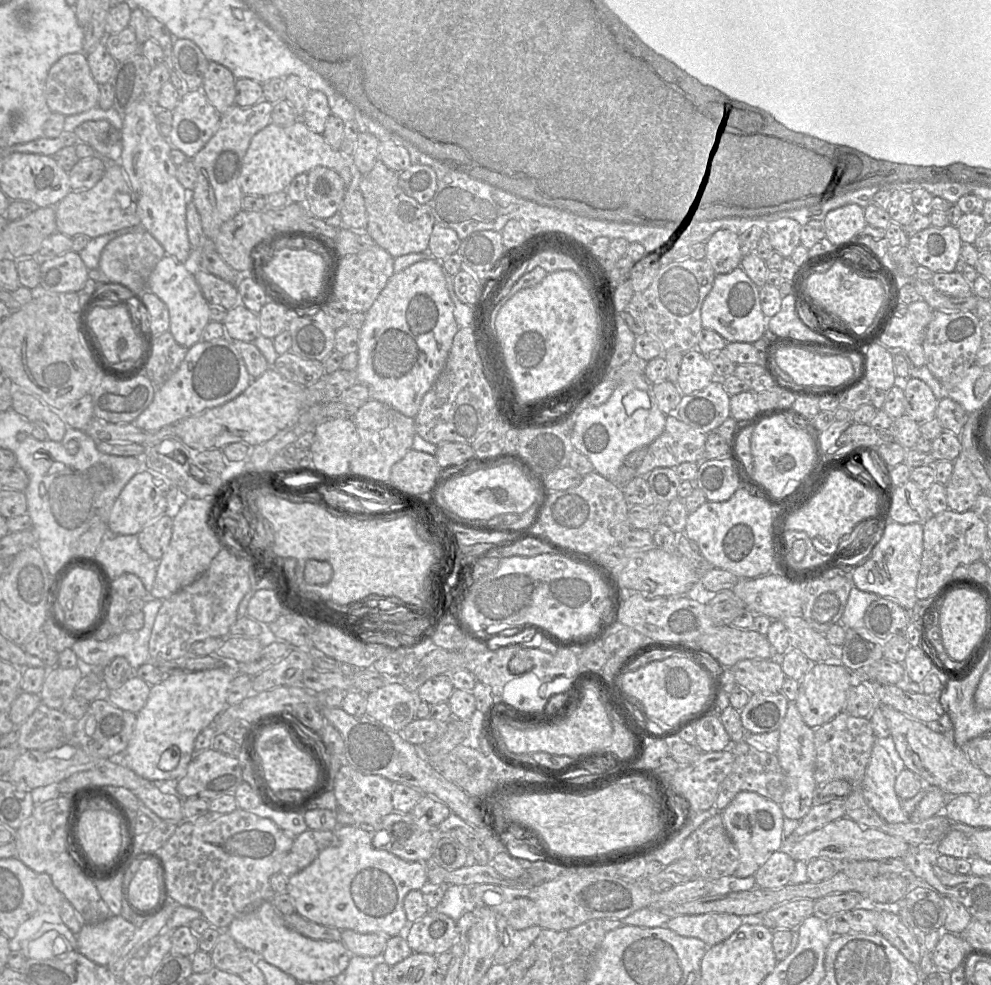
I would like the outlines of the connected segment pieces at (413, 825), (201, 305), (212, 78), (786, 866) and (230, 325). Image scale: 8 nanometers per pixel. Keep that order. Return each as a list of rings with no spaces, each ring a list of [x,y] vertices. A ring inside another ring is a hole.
[[[393,811],[372,829],[372,845],[408,862],[432,858],[442,833],[438,826],[419,821],[411,813]]]
[[[165,255],[150,274],[147,290],[157,295],[168,307],[169,331],[180,345],[190,348],[202,340],[203,331],[210,322],[210,304],[203,296],[191,266]]]
[[[210,61],[201,90],[216,111],[223,115],[235,104],[235,84],[236,78],[228,68]]]
[[[773,852],[754,873],[756,887],[779,888],[789,883],[796,861],[786,852]]]
[[[242,304],[228,310],[222,322],[226,331],[226,337],[231,340],[253,342],[258,336],[259,313],[254,313]]]

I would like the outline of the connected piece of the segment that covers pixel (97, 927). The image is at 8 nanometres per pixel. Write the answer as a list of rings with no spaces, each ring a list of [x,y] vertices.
[[[121,915],[84,924],[76,936],[76,949],[99,965],[108,965],[131,939],[137,926]]]

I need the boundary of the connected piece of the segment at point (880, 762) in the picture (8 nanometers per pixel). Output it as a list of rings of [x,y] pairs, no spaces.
[[[876,741],[865,768],[862,794],[868,804],[890,823],[904,823],[910,820],[894,789],[897,775],[890,755]]]

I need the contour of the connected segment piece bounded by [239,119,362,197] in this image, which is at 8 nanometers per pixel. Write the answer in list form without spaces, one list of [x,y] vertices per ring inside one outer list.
[[[302,119],[282,127],[270,123],[251,139],[239,176],[244,195],[262,196],[285,192],[295,177],[316,167],[327,167],[343,179],[347,191],[358,189],[362,175],[354,164],[353,155],[332,148],[322,134],[311,131]]]

